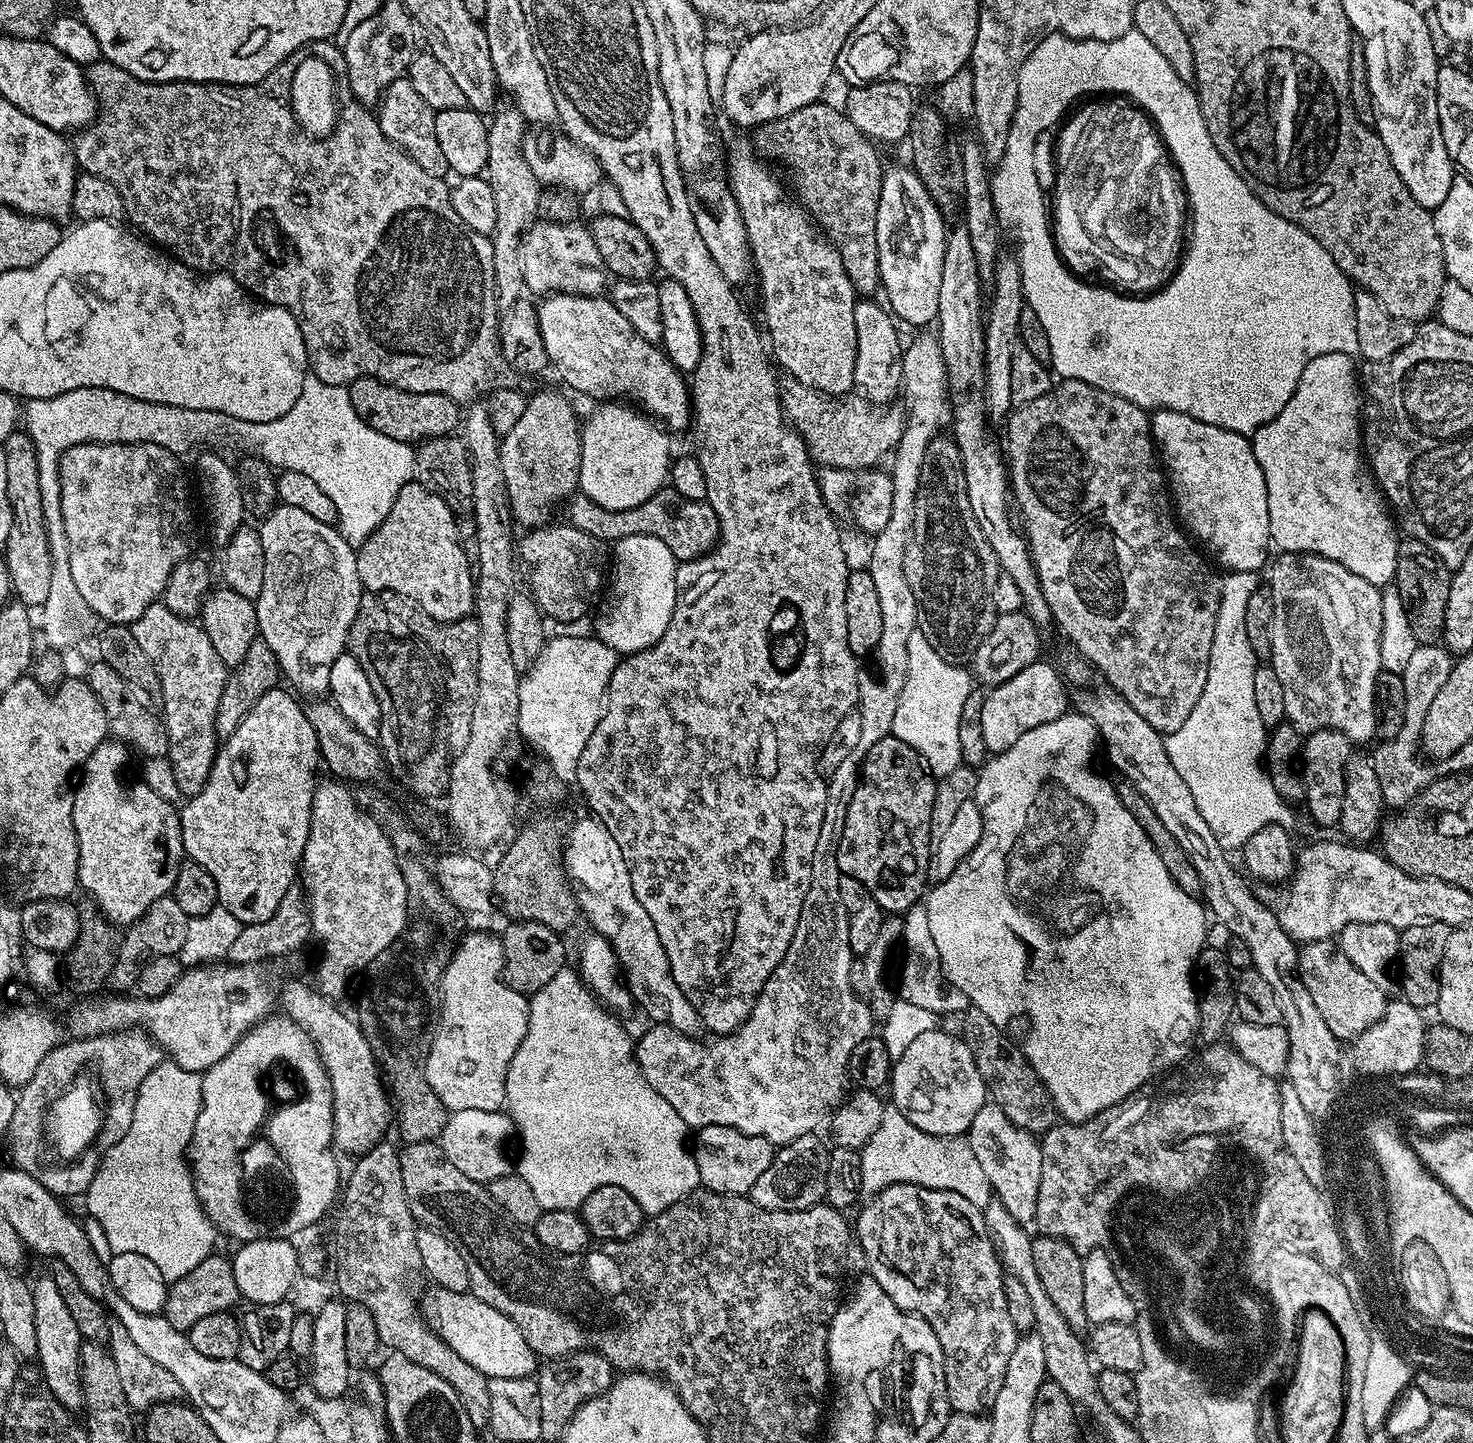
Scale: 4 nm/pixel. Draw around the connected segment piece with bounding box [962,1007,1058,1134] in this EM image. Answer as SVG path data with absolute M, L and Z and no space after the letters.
M969 1007L963 1013L962 1019L964 1019L963 1042L970 1050L970 1054L974 1054L974 1066L978 1066L978 1074L982 1074L994 1103L1005 1111L1014 1126L1033 1134L1049 1132L1058 1123L1056 1103L1025 1058L1023 1047L1019 1043L1015 1044L1004 1033L1007 1031L1001 1025L990 1022L990 1018L982 1014L982 1010Z

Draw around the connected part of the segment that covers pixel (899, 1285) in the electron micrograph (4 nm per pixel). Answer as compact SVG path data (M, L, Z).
M891 1184L889 1188L875 1193L869 1200L872 1201L861 1210L860 1217L854 1220L854 1232L858 1237L858 1244L860 1240L861 1250L864 1251L864 1260L868 1263L867 1271L882 1286L882 1290L890 1294L890 1298L903 1312L913 1312L915 1316L922 1317L934 1330L934 1334L938 1334L938 1342L944 1351L944 1373L948 1387L948 1400L952 1404L953 1413L987 1413L992 1407L998 1390L1002 1390L1002 1378L1006 1378L1006 1366L1010 1366L1010 1356L1016 1349L1018 1333L1014 1321L1010 1318L1010 1310L1006 1307L1006 1290L1004 1289L1006 1272L1000 1263L996 1246L988 1235L981 1205L970 1202L970 1198L962 1198L962 1194L957 1192L927 1188L917 1184Z

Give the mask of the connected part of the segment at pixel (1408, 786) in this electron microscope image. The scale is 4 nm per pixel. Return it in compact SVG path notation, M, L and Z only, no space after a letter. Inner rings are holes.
M1439 643L1417 644L1414 654L1408 659L1402 673L1406 694L1404 724L1389 740L1380 740L1377 748L1370 752L1374 774L1378 774L1384 802L1389 809L1399 810L1406 807L1423 789L1425 772L1421 771L1422 756L1418 751L1420 727L1426 718L1426 710L1430 710L1430 702L1434 702L1434 697L1438 695L1438 690L1442 690L1446 678L1450 678L1453 663L1453 653Z

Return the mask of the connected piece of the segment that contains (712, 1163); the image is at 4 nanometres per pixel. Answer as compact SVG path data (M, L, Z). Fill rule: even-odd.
M706 1126L699 1129L694 1136L694 1155L701 1185L709 1192L720 1192L724 1196L743 1196L751 1193L754 1182L770 1166L776 1157L777 1149L766 1138L754 1134L742 1134L742 1130L734 1130L730 1126Z

